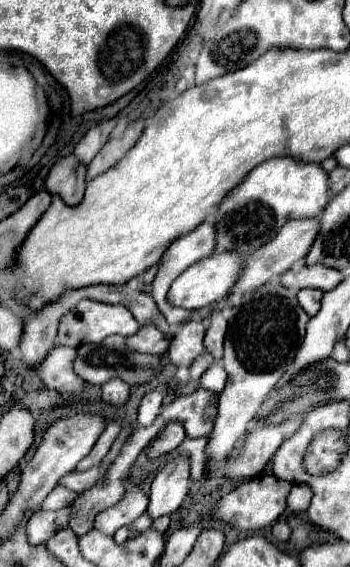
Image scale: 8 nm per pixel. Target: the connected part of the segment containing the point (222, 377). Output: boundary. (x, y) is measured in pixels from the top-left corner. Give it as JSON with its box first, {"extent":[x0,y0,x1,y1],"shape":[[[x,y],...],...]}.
{"extent":[201,363,227,393],"shape":[[[213,363],[203,375],[201,375],[201,387],[207,389],[207,391],[213,391],[213,393],[221,393],[225,383],[227,383],[227,373],[225,369],[219,365],[219,363]]]}

